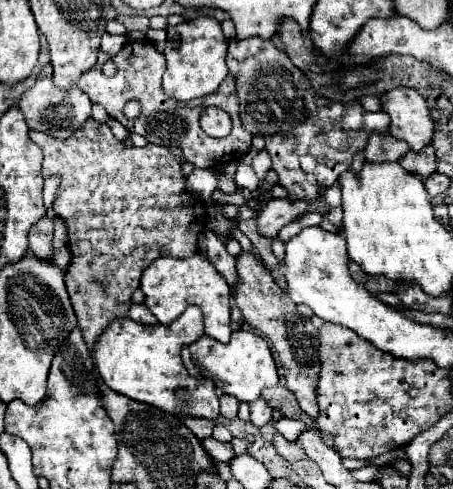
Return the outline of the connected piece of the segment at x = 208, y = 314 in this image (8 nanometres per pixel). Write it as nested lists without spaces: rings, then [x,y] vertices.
[[[194,254],[192,258],[162,256],[154,260],[142,274],[140,290],[144,292],[144,304],[158,318],[160,324],[170,324],[186,310],[186,306],[196,304],[200,306],[204,314],[204,332],[210,338],[224,342],[224,344],[230,340],[230,334],[232,334],[230,330],[230,286],[206,256],[202,254]]]

